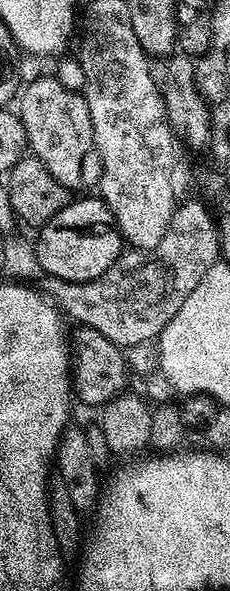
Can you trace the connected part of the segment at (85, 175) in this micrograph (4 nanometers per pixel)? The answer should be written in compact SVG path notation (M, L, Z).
M52 74L45 75L42 79L33 79L29 84L22 86L19 91L21 109L19 116L23 129L26 130L28 150L37 156L43 165L47 165L47 173L59 181L71 193L85 193L88 187L96 188L101 178L101 158L97 152L97 146L93 140L93 126L91 125L91 113L85 104L84 94L72 91L63 86Z

